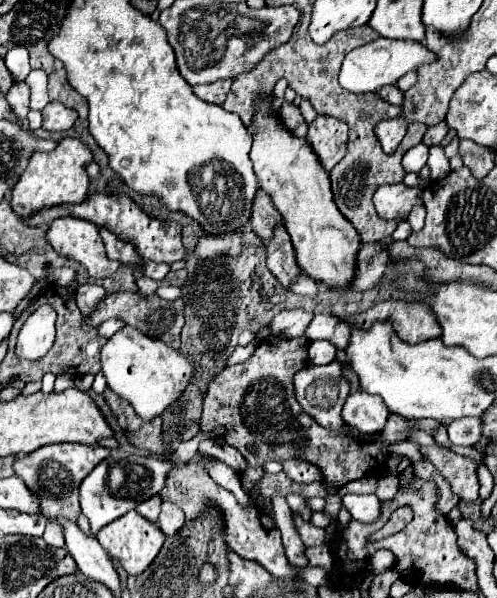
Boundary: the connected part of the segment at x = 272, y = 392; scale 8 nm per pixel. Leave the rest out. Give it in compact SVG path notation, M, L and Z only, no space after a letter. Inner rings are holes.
M270 335L256 345L250 359L220 371L220 375L216 375L212 383L208 383L200 427L202 431L214 431L216 427L226 429L224 443L238 449L248 463L246 471L240 473L240 481L242 489L254 499L258 499L258 495L250 493L250 489L264 477L264 463L268 461L286 461L296 457L316 465L324 477L328 495L334 495L348 481L370 475L378 477L380 473L386 473L384 463L386 457L390 456L388 447L404 441L406 419L400 415L390 415L381 432L380 441L360 443L354 437L318 427L318 423L304 411L296 413L296 407L300 407L300 403L294 397L292 379L296 371L300 371L308 363L306 351L308 339L304 337L286 339ZM282 351L290 351L290 355L286 355L286 361L282 359ZM246 443L254 443L258 453L250 453Z

